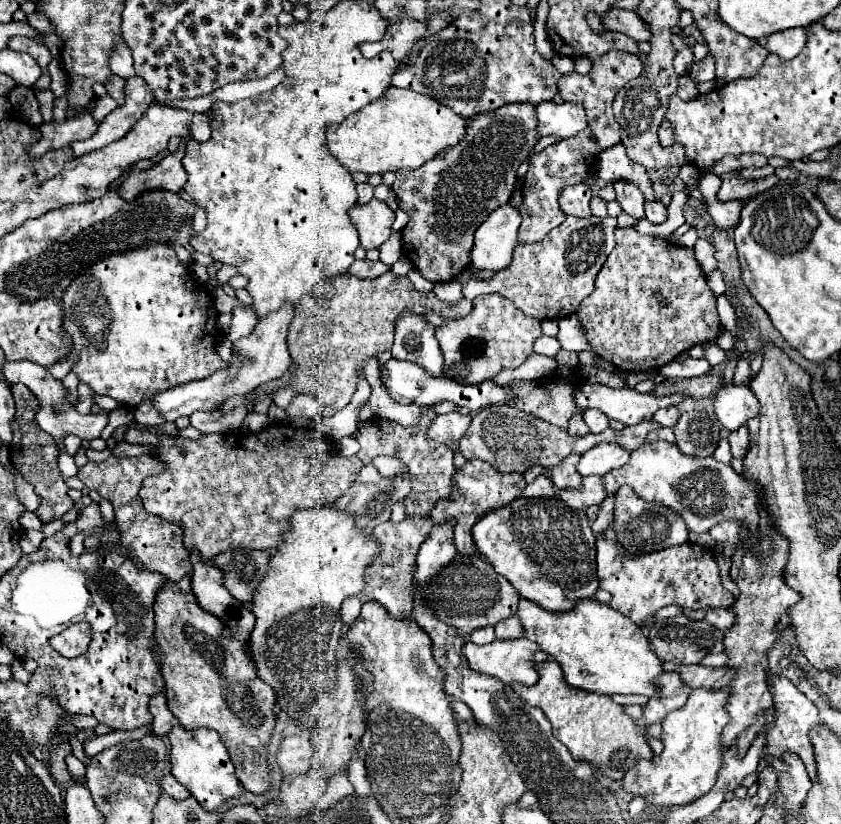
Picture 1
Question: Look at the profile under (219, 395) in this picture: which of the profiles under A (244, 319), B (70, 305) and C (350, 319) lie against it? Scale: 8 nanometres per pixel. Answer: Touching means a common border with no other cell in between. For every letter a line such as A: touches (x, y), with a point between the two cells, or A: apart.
A: touches (249, 333)
B: touches (189, 381)
C: touches (287, 334)

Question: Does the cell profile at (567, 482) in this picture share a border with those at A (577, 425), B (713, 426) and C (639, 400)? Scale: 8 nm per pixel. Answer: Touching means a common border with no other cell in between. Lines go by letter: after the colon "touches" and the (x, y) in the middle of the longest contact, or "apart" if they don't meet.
A: apart
B: apart
C: apart

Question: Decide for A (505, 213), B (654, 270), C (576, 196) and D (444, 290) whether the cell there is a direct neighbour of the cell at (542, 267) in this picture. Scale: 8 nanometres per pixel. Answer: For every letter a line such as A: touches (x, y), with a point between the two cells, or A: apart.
A: touches (511, 259)
B: touches (599, 271)
C: touches (579, 216)
D: touches (461, 286)

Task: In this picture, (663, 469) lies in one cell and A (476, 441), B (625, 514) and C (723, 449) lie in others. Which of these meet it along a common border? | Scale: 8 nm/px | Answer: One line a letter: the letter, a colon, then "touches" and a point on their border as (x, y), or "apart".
A: touches (639, 446)
B: touches (654, 502)
C: touches (719, 461)

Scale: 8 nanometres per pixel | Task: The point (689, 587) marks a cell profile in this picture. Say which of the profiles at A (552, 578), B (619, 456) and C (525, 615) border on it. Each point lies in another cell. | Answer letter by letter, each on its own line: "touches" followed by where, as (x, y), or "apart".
A: touches (596, 563)
B: apart
C: touches (626, 616)

